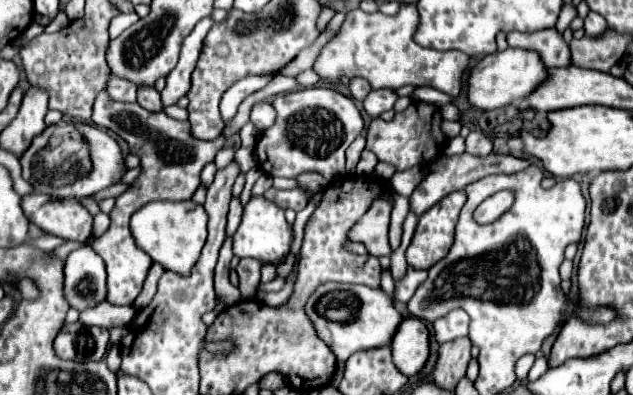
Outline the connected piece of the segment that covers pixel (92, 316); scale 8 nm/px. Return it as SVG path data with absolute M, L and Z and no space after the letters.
M108 301L96 305L94 309L86 309L80 313L80 323L84 325L96 325L96 327L110 327L127 326L136 317L136 309L132 305L128 307L116 307L110 305Z

